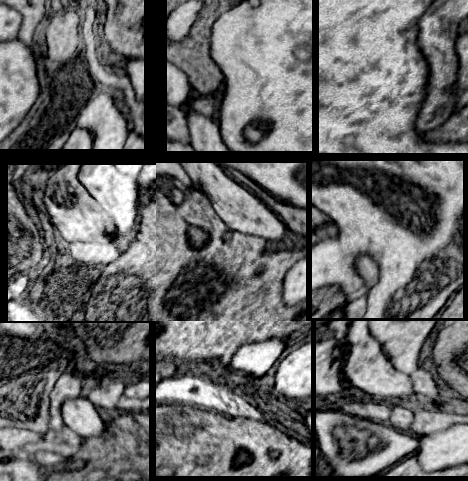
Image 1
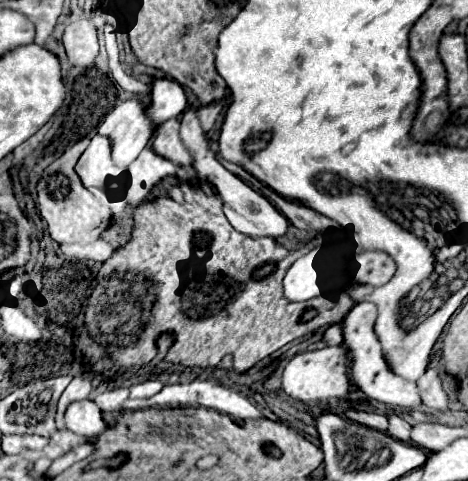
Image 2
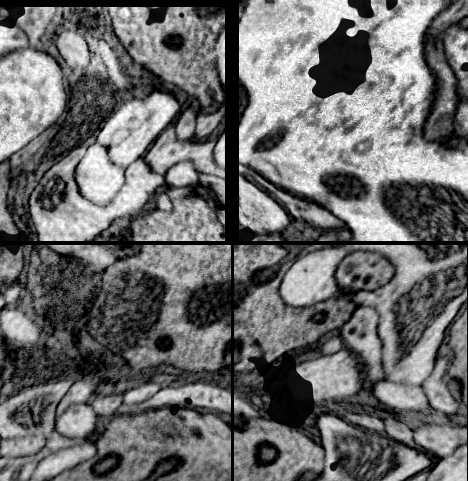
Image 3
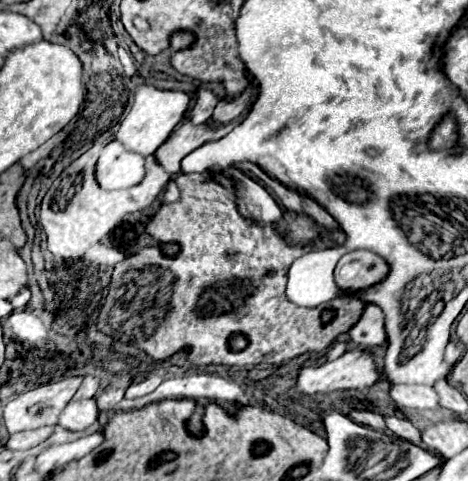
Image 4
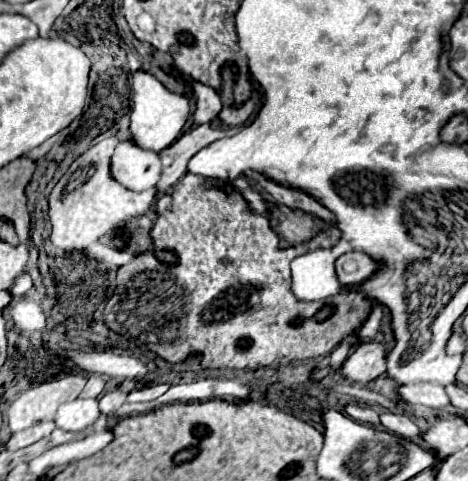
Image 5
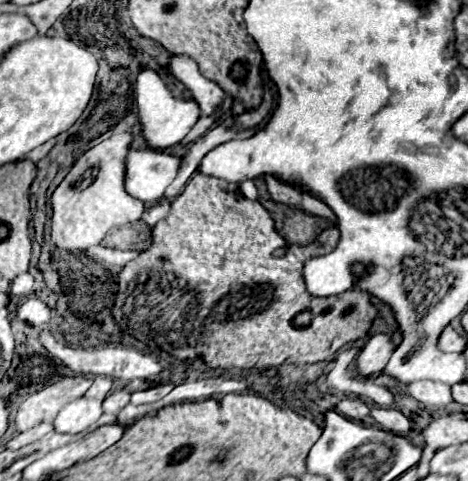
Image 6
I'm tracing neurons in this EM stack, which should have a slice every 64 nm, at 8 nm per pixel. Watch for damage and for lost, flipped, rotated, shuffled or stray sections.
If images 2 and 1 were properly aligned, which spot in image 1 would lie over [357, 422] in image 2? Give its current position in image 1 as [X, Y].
[359, 414]

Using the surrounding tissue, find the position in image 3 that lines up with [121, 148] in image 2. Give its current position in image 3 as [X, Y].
[111, 154]

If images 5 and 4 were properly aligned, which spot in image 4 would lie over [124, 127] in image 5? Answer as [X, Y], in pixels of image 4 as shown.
[123, 129]

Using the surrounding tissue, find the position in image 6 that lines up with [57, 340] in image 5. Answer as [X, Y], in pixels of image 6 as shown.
[58, 341]

